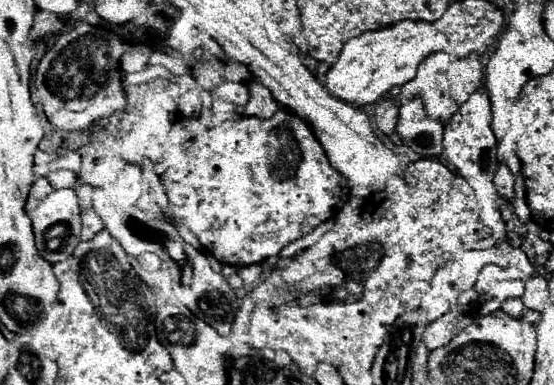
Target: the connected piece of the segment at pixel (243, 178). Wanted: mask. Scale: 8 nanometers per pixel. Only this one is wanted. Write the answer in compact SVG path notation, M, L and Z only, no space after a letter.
M277 108L269 120L239 116L203 130L189 144L183 158L161 174L161 184L169 198L169 218L187 226L199 240L201 248L219 262L245 266L275 256L285 244L311 232L317 224L327 220L337 202L343 176L329 168L319 140L303 118Z

